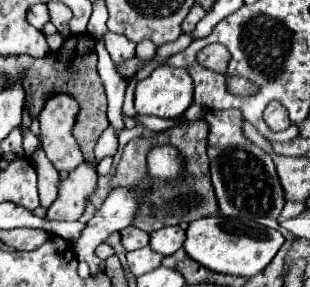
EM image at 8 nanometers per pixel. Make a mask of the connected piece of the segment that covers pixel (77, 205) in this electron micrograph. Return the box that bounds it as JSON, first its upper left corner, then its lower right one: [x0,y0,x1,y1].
[46,163,96,221]

